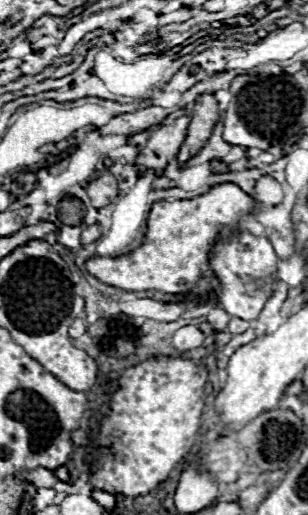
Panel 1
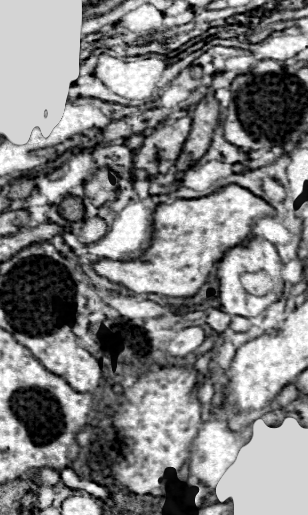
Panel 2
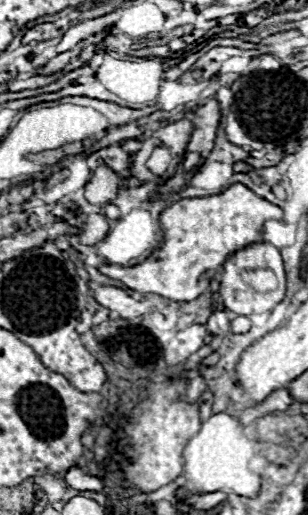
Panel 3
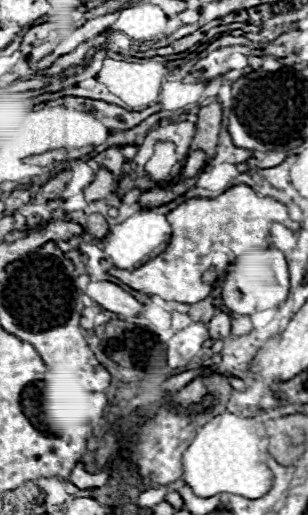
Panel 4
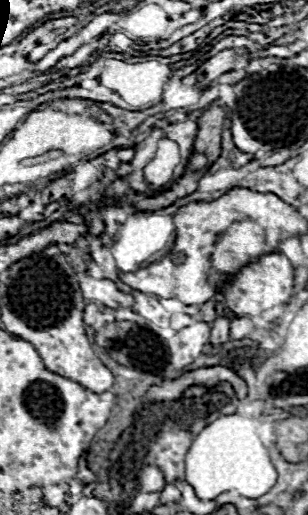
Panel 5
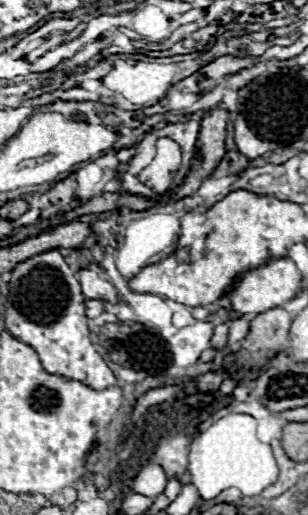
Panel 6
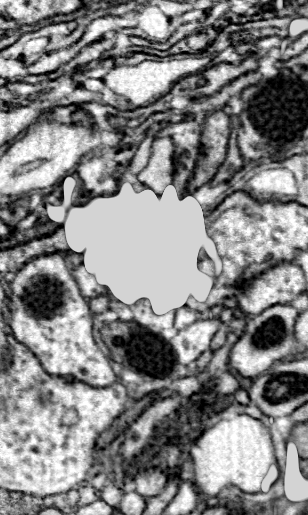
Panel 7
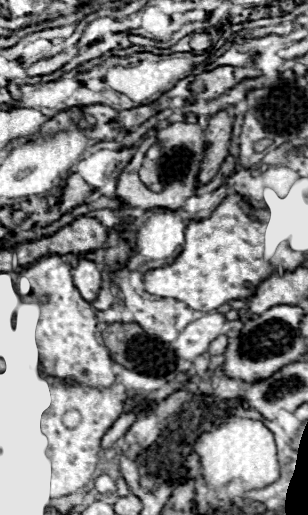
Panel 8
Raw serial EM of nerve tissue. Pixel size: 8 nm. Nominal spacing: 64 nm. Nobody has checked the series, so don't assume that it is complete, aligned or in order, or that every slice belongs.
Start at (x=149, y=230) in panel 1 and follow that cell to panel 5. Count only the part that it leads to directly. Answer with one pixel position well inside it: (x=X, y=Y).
(x=221, y=236)

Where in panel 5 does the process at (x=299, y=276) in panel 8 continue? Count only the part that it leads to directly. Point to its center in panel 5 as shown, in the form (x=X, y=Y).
(x=268, y=283)

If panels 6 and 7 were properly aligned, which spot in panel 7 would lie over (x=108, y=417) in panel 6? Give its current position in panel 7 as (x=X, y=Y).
(x=108, y=417)

